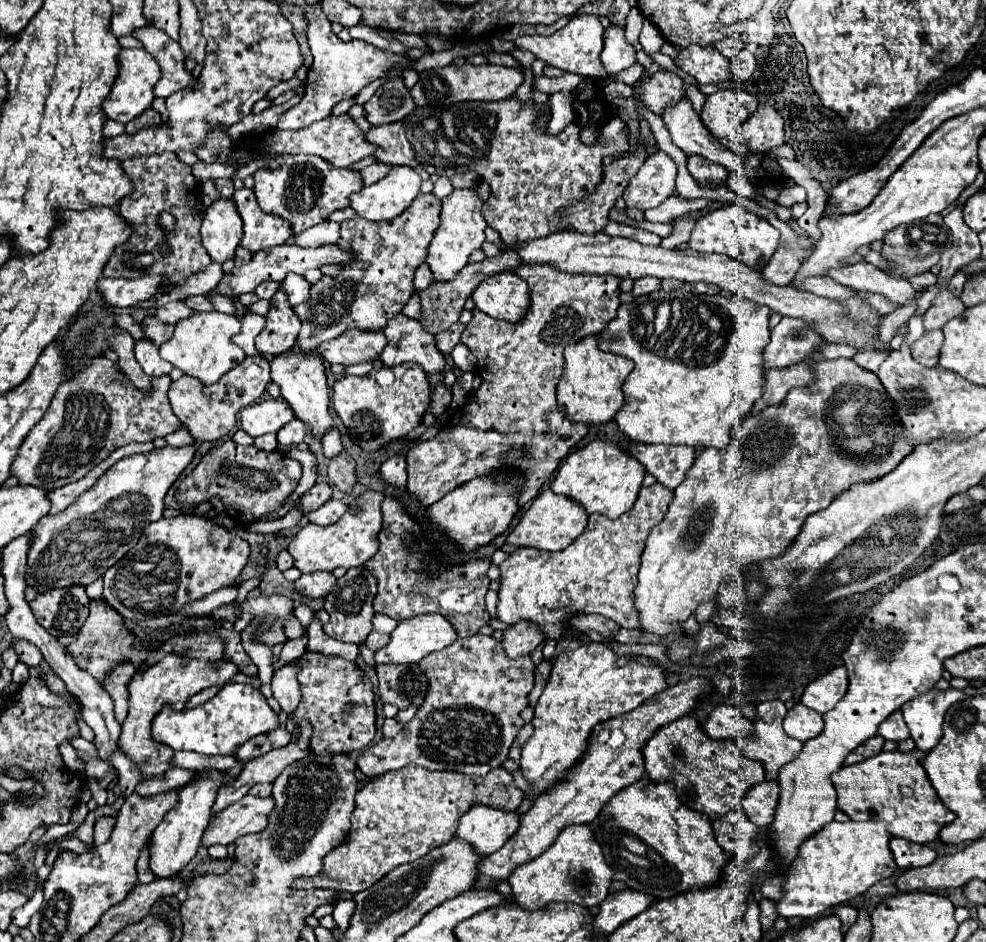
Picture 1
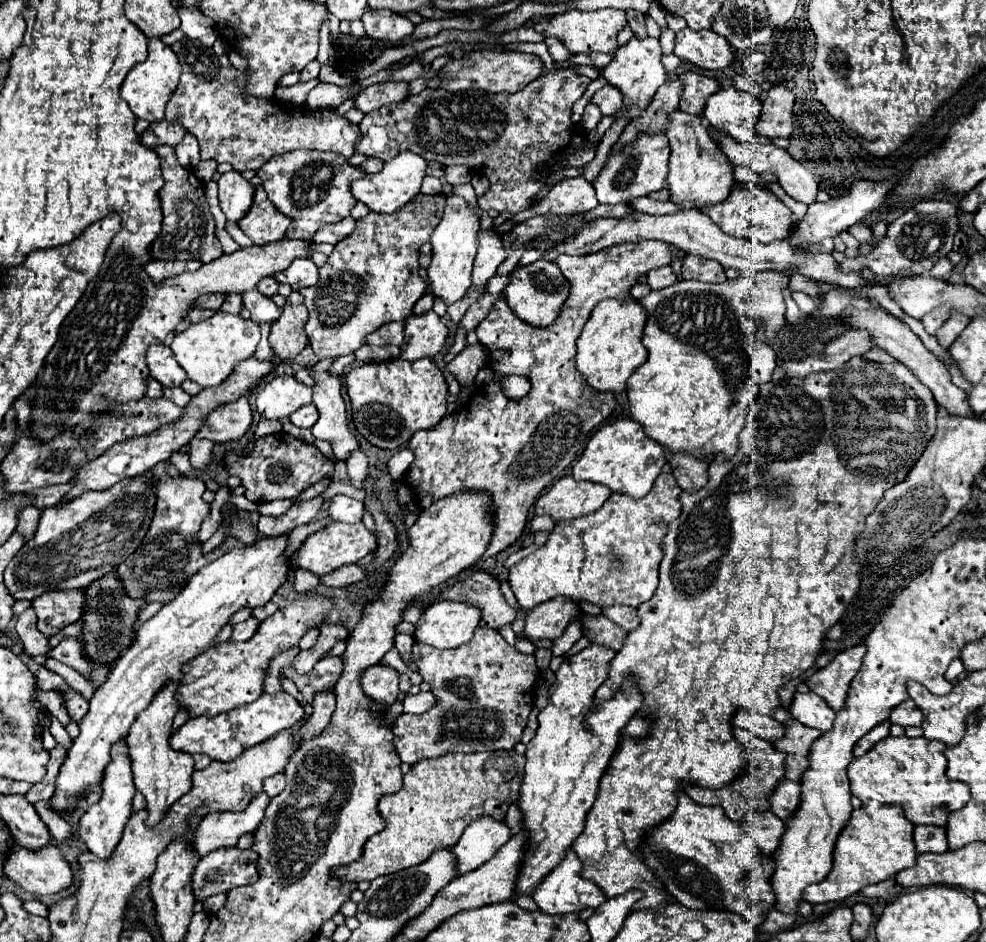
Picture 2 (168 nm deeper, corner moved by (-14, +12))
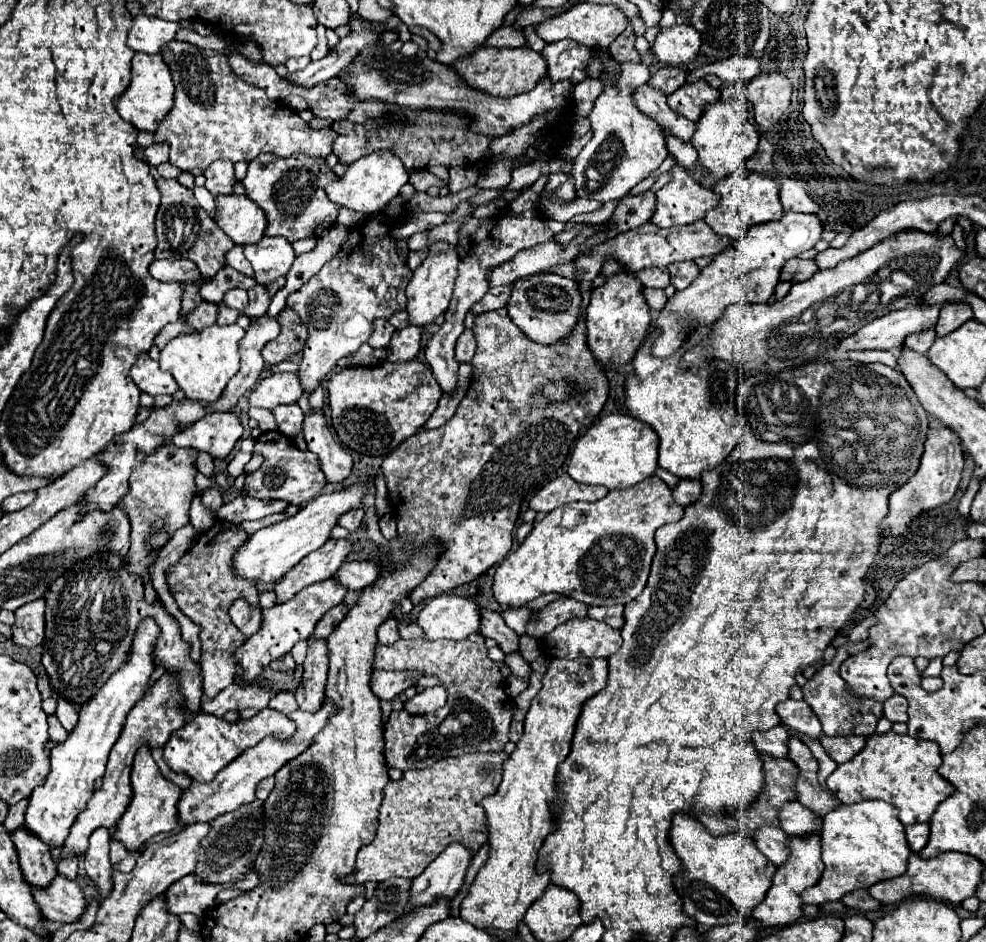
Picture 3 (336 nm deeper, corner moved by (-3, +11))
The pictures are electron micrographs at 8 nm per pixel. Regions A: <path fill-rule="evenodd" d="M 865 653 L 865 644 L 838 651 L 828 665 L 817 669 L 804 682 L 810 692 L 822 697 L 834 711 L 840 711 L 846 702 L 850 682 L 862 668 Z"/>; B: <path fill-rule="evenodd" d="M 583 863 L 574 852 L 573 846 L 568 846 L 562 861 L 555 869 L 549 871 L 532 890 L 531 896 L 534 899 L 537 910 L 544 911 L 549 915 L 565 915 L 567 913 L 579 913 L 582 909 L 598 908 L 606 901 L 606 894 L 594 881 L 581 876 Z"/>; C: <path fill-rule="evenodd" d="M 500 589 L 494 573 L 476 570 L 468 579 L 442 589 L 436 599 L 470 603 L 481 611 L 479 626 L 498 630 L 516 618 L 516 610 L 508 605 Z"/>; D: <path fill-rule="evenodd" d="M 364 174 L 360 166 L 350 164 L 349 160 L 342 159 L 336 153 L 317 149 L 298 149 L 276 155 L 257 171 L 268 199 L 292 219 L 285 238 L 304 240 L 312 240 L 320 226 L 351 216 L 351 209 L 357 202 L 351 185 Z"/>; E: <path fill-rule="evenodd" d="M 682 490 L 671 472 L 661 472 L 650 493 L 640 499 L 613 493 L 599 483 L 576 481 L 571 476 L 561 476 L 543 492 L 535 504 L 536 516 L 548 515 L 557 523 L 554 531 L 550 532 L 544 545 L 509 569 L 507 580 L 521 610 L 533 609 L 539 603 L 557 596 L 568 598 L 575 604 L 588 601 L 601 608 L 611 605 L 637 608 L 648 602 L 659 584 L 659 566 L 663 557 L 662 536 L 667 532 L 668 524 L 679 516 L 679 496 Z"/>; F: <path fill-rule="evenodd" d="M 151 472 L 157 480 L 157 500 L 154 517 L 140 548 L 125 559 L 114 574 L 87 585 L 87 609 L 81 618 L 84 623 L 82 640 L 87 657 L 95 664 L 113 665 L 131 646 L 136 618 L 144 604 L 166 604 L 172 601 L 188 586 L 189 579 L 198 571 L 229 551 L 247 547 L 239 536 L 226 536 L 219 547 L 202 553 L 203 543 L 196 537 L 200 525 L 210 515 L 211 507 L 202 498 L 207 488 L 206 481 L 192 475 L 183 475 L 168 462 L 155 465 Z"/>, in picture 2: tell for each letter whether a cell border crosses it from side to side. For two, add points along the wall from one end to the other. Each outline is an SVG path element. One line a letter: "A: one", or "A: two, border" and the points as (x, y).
A: one
B: one
C: one
D: one
E: two, border (612, 492), (596, 510), (557, 524)
F: two, border (116, 571), (116, 576), (124, 592), (129, 597), (139, 598), (145, 603)

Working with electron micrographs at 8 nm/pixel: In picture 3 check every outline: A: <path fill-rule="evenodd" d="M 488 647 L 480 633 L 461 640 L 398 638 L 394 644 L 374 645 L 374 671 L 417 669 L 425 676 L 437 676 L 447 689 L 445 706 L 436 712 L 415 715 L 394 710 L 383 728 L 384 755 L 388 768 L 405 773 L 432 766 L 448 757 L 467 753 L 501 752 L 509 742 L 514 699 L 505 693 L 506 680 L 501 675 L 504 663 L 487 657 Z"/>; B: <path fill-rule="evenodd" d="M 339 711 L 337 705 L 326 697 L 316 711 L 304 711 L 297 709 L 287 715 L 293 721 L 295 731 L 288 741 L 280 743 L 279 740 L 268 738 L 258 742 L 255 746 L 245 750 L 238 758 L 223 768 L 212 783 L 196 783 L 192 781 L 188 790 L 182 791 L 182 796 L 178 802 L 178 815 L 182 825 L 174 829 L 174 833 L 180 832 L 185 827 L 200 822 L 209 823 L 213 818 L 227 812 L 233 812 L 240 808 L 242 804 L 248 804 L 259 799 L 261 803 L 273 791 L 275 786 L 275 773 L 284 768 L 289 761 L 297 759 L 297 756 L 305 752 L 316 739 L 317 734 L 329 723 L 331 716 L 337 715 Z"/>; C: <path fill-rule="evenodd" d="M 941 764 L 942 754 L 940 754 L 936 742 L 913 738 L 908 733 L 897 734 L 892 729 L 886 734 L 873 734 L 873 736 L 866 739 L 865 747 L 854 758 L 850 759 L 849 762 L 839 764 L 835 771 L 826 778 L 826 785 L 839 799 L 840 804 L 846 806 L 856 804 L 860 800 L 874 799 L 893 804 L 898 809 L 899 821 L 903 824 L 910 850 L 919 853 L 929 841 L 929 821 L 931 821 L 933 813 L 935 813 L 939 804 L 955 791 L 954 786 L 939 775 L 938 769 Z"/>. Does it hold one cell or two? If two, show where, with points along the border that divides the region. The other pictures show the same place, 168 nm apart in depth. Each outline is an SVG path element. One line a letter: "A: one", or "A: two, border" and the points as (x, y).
A: one
B: two, border (273, 776), (265, 777), (256, 786), (256, 798)
C: two, border (928, 823), (916, 822), (908, 824), (905, 829)

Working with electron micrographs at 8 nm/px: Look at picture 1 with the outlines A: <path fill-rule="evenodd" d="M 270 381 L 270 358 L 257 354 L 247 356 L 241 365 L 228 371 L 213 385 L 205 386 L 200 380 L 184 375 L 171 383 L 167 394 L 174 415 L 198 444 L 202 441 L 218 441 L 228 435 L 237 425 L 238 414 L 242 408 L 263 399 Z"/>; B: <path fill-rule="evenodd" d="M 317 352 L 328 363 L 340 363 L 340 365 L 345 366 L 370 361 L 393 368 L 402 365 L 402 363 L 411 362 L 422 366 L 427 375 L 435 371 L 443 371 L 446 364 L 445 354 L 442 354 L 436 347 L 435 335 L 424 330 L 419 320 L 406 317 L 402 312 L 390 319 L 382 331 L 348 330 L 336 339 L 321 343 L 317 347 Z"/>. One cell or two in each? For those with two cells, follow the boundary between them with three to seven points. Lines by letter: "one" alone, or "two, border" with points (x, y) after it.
A: one
B: two, border (381, 331), (385, 337), (386, 344), (379, 355), (379, 362)

